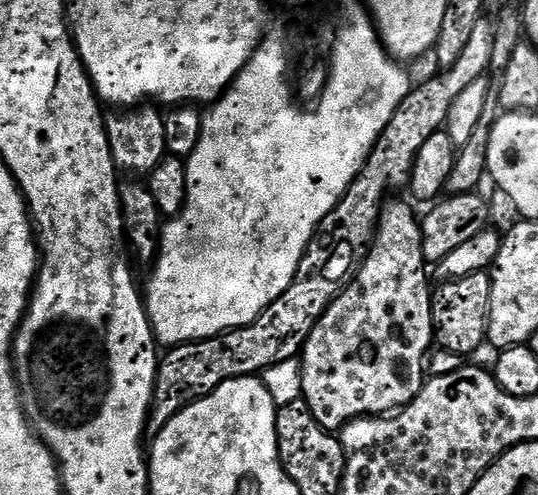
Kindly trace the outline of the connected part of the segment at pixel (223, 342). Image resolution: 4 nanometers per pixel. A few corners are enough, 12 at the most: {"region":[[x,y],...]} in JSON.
{"region":[[496,26],[398,103],[291,287],[254,323],[159,358],[149,434],[299,358],[371,245],[388,189],[489,72]]}

